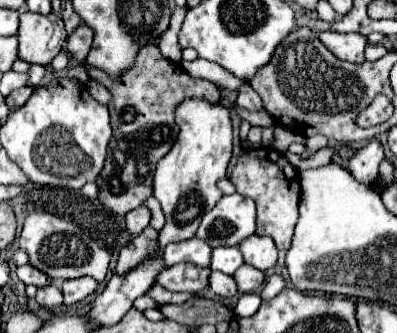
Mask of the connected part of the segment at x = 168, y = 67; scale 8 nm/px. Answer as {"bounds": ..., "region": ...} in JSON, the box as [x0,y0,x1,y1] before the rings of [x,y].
{"bounds":[86,44,220,216],"region":[[[148,44],[140,50],[134,68],[122,74],[118,82],[110,80],[102,70],[94,70],[90,66],[86,68],[92,80],[102,82],[112,92],[112,102],[108,104],[112,142],[108,148],[104,172],[96,182],[100,186],[98,198],[112,212],[126,216],[130,210],[142,206],[152,196],[152,174],[156,172],[156,162],[168,154],[178,134],[174,110],[180,100],[206,98],[210,102],[218,102],[220,90],[204,78],[192,78],[180,64],[166,60],[154,44]]]}

